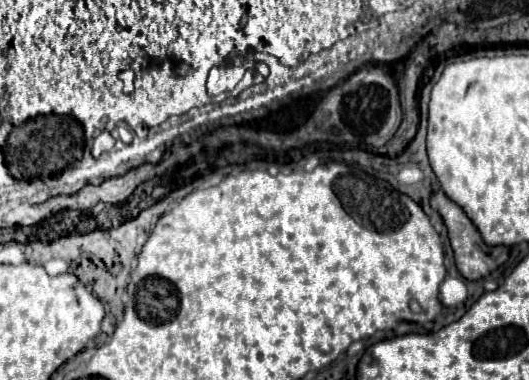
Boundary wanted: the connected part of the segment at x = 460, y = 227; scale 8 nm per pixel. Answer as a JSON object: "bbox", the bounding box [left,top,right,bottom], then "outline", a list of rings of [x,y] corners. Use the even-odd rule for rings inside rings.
{"bbox":[431,189,509,281],"outline":[[[441,189],[433,191],[431,195],[431,207],[443,217],[445,225],[447,225],[447,231],[449,231],[449,239],[451,239],[451,247],[453,247],[453,255],[455,255],[455,265],[457,265],[457,271],[469,279],[469,281],[477,281],[477,279],[483,279],[487,277],[491,271],[495,271],[501,263],[507,261],[509,257],[509,249],[503,247],[503,245],[497,245],[497,247],[489,247],[485,245],[485,241],[481,239],[477,227],[471,223],[471,219],[463,213],[463,209],[459,205],[455,205]]]}

